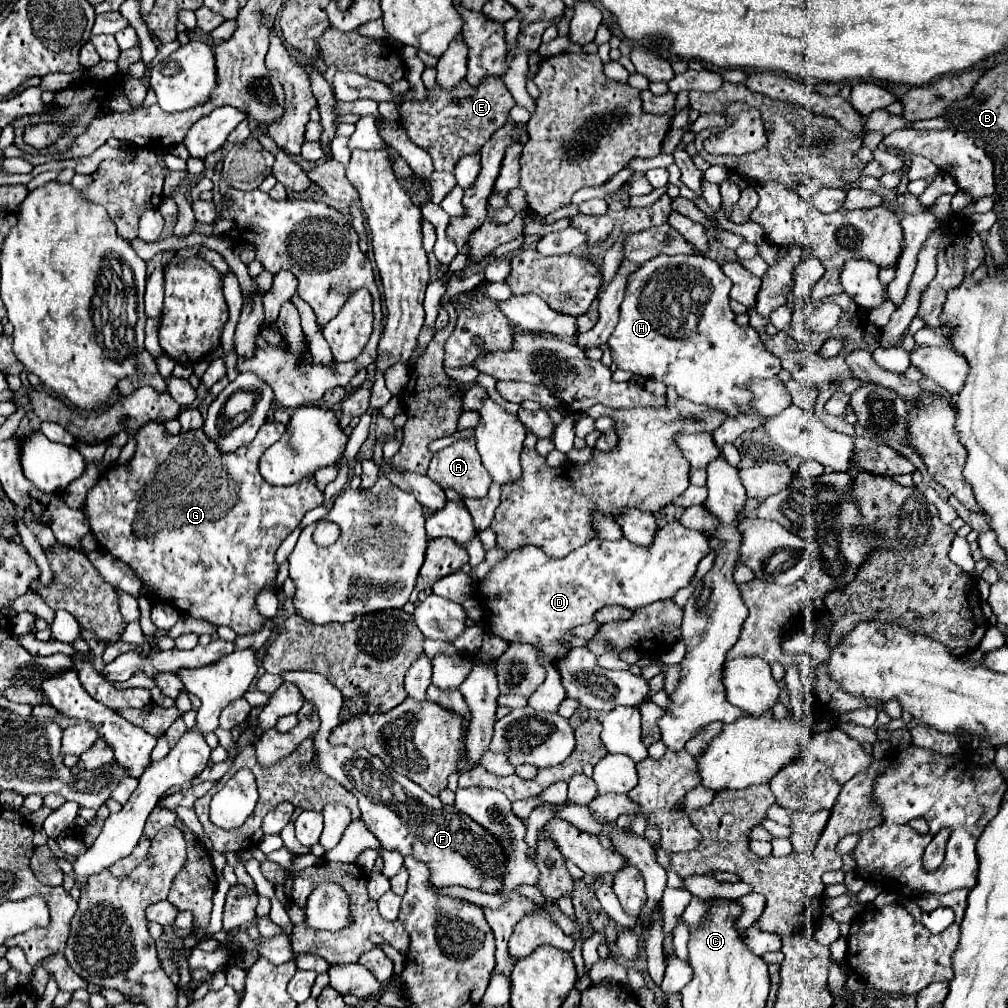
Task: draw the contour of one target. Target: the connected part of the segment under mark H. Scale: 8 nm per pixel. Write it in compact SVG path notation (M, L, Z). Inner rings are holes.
M656 256L642 264L630 274L626 296L620 306L620 320L608 340L618 368L644 378L652 376L666 386L674 386L682 398L718 408L728 416L752 414L746 408L750 402L746 382L752 378L772 378L782 366L778 358L766 352L752 326L738 326L734 322L734 312L728 304L730 288L730 278L720 270L720 264L706 256Z

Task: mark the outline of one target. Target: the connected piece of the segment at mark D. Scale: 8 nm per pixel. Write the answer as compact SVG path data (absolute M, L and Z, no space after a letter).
M670 522L658 530L658 536L650 548L642 548L630 544L626 538L618 542L594 538L582 548L570 552L566 558L550 558L540 548L526 546L514 552L508 552L500 562L496 562L490 574L484 580L474 584L474 598L480 602L484 610L484 624L486 624L486 610L488 610L488 628L492 634L504 638L506 642L526 642L544 652L544 666L546 666L546 680L538 686L538 690L528 698L528 706L536 712L558 712L560 702L566 698L566 690L560 682L560 672L556 664L564 660L570 652L570 630L574 626L592 622L594 614L604 606L624 606L630 610L642 608L646 604L674 598L680 588L686 588L696 574L698 562L710 552L708 546L710 538L698 530L690 530L680 522Z

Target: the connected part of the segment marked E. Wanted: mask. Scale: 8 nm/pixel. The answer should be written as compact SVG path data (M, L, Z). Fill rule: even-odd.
M486 76L478 86L462 80L450 92L434 84L434 88L428 90L426 100L406 100L400 104L400 126L406 130L412 142L416 138L416 144L432 156L436 170L452 172L458 156L464 156L464 152L480 152L484 142L508 122L508 112L514 108L514 104L516 102L500 76ZM414 114L420 114L416 134Z

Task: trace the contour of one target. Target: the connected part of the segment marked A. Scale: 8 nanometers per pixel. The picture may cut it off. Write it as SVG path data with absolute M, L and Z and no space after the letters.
M460 438L436 452L430 460L428 476L442 488L454 488L464 498L486 496L492 482L480 462L474 438Z

